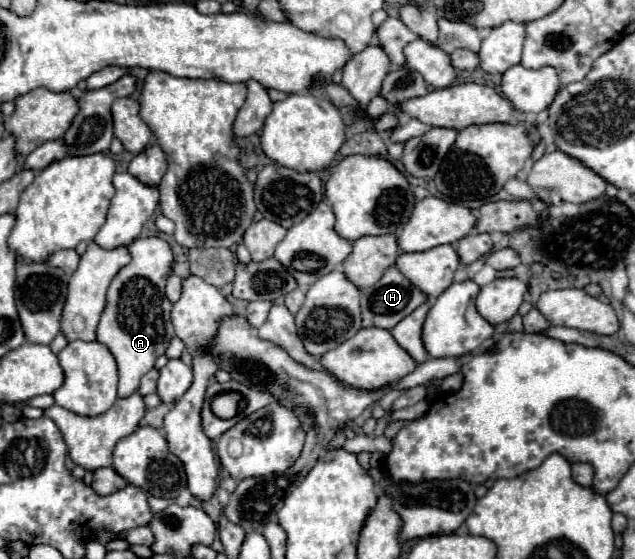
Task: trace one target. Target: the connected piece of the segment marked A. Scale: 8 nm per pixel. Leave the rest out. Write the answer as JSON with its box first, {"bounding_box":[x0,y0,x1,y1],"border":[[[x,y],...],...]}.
{"bounding_box":[96,238,174,396],"border":[[[136,238],[130,246],[132,260],[124,266],[108,288],[106,308],[98,324],[96,340],[106,344],[118,362],[118,396],[130,396],[138,390],[140,378],[154,368],[154,362],[164,354],[166,346],[174,338],[174,326],[170,322],[172,304],[164,292],[166,280],[172,274],[174,254],[162,238]]]}

